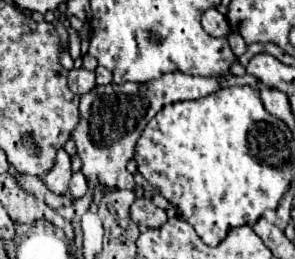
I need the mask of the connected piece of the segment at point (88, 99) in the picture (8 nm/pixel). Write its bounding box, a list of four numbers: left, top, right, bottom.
[72,72,220,190]

